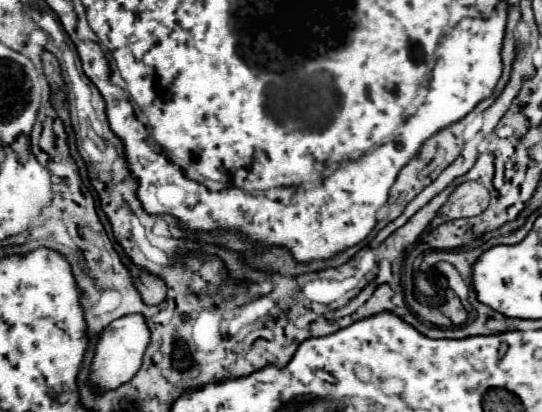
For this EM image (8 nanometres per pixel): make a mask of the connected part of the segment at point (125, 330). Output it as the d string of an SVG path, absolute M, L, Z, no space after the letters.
M127 314L123 318L113 320L99 336L97 354L91 366L93 368L91 384L95 388L117 388L119 384L125 384L127 380L131 380L141 366L149 338L151 338L151 332L141 314Z

